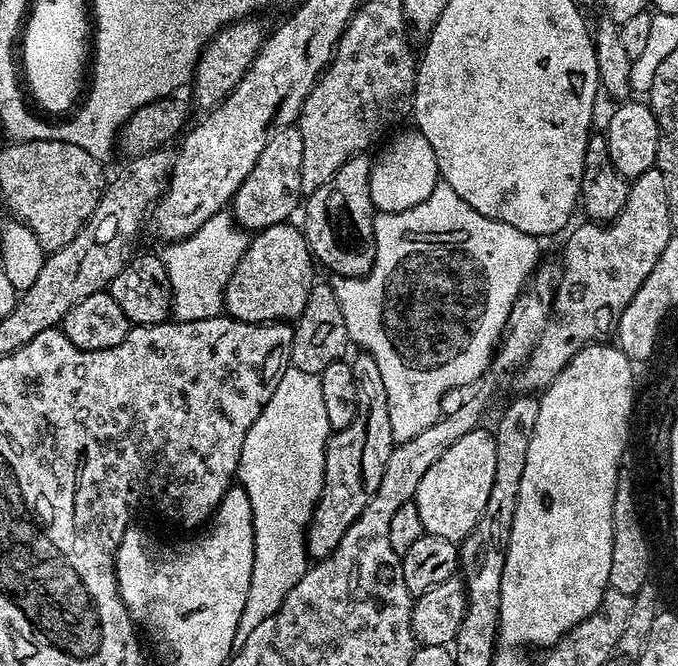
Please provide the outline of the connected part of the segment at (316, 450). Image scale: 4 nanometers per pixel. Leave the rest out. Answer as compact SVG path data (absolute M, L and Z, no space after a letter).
M285 367L278 390L274 390L263 413L252 423L240 451L238 484L246 490L252 507L254 569L248 579L250 594L238 622L237 641L250 638L250 630L276 613L286 594L310 567L305 533L323 489L324 454L329 439L319 375Z

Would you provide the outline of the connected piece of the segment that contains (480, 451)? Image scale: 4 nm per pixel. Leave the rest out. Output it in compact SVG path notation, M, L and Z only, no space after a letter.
M479 426L462 435L440 455L438 462L434 462L430 470L426 470L426 474L422 474L415 481L414 502L418 506L418 514L427 535L462 542L472 533L474 526L483 516L486 502L490 498L490 486L494 486L494 438L491 431L483 430L484 428Z

